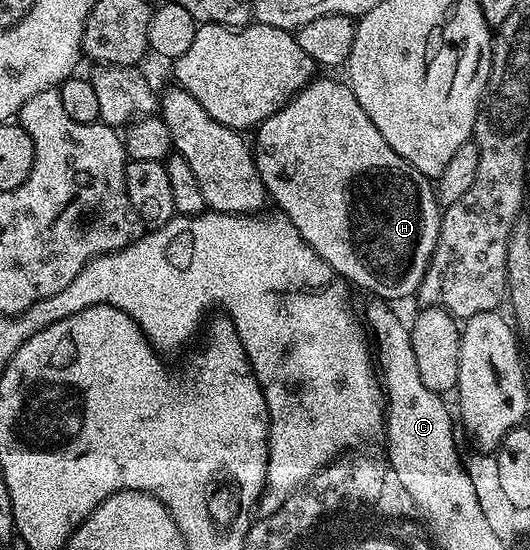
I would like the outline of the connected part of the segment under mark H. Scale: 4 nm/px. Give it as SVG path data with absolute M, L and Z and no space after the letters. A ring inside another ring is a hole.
M317 77L307 86L303 86L292 97L291 102L284 105L278 112L274 112L274 116L270 116L265 122L255 127L256 172L262 180L267 197L271 201L272 198L276 201L275 209L285 218L290 219L294 228L298 228L298 232L303 236L304 242L310 244L310 248L314 248L314 252L318 252L318 256L322 256L322 260L326 260L326 264L330 264L330 268L335 270L341 279L347 280L349 283L352 281L354 285L369 290L372 296L380 300L408 298L411 294L413 297L420 289L434 248L438 244L442 207L436 200L433 183L422 172L418 172L418 168L414 168L406 160L402 160L402 156L398 156L398 152L394 152L394 148L390 148L390 144L386 144L386 140L382 140L382 132L378 132L378 128L374 128L370 116L366 116L366 112L362 112L362 104L358 104L358 100L352 89L349 88L347 81L335 82L332 78L319 78Z

